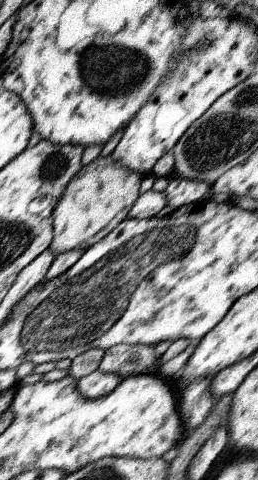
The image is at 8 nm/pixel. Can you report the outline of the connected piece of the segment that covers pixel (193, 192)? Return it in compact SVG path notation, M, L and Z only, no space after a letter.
M173 176L169 178L168 186L163 192L167 199L167 205L178 209L198 202L205 193L211 192L211 185L208 182Z

